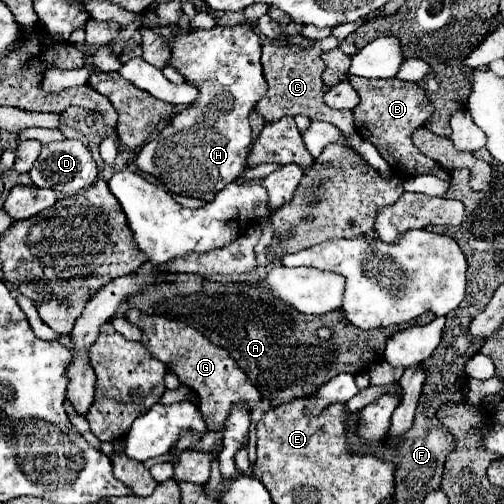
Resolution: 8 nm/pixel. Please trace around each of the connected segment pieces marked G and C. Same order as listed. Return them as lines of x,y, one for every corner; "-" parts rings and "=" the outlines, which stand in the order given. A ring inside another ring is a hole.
135,308
129,310
125,314
125,318
129,322
137,324
143,330
141,342
149,348
149,352
153,356
157,356
161,362
171,364
177,378
187,388
197,392
197,396
199,396
199,412
201,412
201,418
203,418
207,430
223,434
225,420
229,418
233,408
245,406
249,410
253,410
255,406
259,406
261,394
251,384
249,376
245,372
241,372
237,362
229,356
229,352
225,352
225,348
213,346
209,342
209,338
205,338
193,326
187,326
187,324
179,322
179,320
165,318
165,316
149,316
149,314
137,312
=
335,36
323,38
323,40
311,40
311,46
297,46
297,44
265,44
261,48
261,64
263,64
263,76
269,84
267,94
255,104
255,112
265,118
265,122
277,122
285,116
297,116
303,114
311,120
323,120
331,122
343,132
355,132
353,114
351,110
335,110
329,108
323,100
325,96
325,84
321,80
321,74
325,70
325,64
321,60
321,54
327,50
333,50
339,46
339,40

